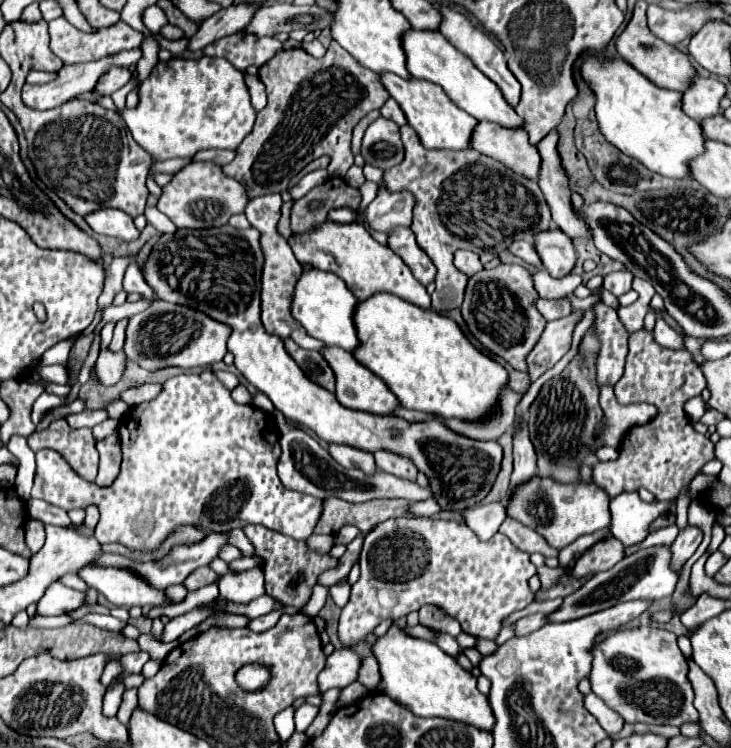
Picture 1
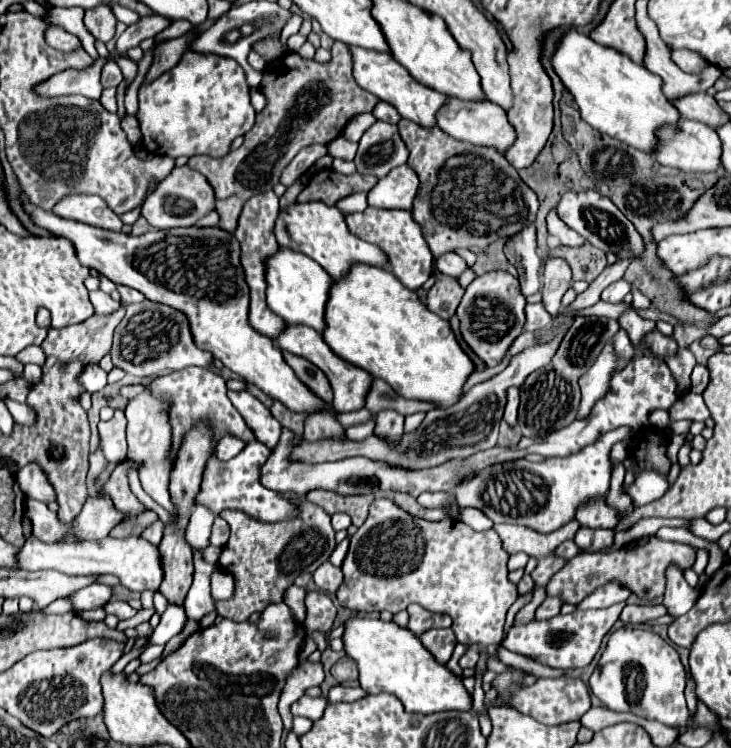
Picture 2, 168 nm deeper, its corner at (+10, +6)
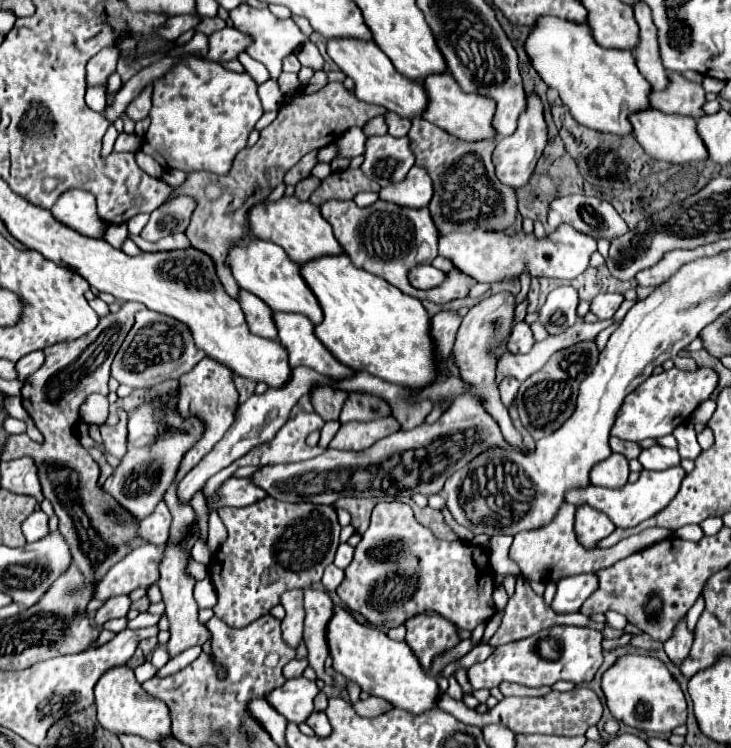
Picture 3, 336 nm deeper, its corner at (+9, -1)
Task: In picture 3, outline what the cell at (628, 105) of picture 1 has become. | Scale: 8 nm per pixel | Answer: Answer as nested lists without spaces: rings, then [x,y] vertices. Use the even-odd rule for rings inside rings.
[[[541,17],[525,43],[525,51],[541,79],[559,91],[561,101],[583,127],[601,133],[631,135],[629,117],[651,107],[649,95],[653,87],[635,67],[635,55],[631,51],[599,47],[587,25]]]

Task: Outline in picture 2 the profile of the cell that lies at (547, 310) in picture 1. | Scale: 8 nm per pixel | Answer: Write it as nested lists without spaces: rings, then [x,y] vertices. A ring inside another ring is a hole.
[[[538,302],[538,304],[528,304],[528,306],[526,306],[526,324],[524,324],[524,330],[526,330],[526,332],[542,330],[542,328],[546,328],[550,322],[552,322],[552,318],[550,318],[550,314],[546,314],[542,302]]]

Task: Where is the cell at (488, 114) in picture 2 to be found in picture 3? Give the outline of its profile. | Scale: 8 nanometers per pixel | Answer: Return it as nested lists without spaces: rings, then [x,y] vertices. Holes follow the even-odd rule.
[[[431,75],[431,79],[427,79],[423,87],[431,99],[431,107],[427,107],[427,113],[423,113],[423,119],[435,123],[437,127],[445,129],[457,139],[463,139],[469,143],[483,141],[483,139],[497,141],[497,131],[493,127],[493,115],[495,115],[493,99],[479,93],[463,93],[451,75]]]

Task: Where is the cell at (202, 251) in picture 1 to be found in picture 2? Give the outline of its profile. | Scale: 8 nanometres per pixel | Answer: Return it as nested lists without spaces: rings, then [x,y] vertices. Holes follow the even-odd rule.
[[[22,194],[22,206],[36,226],[48,230],[56,238],[70,240],[82,266],[106,276],[114,284],[142,292],[152,302],[184,312],[196,346],[210,352],[228,370],[240,374],[248,384],[258,386],[272,400],[280,400],[292,412],[310,414],[314,410],[322,410],[322,406],[332,412],[330,404],[324,404],[302,386],[274,340],[262,336],[248,324],[248,286],[240,266],[240,244],[234,234],[218,228],[190,226],[128,236],[60,218],[54,212],[34,206],[26,194]]]

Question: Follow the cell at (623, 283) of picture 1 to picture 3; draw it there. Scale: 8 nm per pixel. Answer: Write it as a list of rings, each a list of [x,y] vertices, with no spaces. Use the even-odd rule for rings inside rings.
[[[599,293],[591,301],[591,311],[599,319],[611,319],[621,303],[623,303],[623,295],[621,293]]]

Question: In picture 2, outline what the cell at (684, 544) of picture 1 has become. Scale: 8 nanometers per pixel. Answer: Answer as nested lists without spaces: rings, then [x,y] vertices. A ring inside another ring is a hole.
[[[670,566],[666,572],[666,578],[668,578],[668,582],[666,582],[666,594],[664,594],[662,604],[666,606],[666,610],[672,618],[680,618],[694,606],[698,594],[688,586],[680,568]]]

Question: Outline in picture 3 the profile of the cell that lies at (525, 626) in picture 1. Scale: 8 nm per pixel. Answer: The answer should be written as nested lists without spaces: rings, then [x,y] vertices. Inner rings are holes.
[[[583,573],[583,575],[561,579],[557,583],[557,593],[551,603],[551,609],[555,613],[573,613],[583,605],[587,595],[595,591],[595,587],[597,583],[595,583],[593,573]]]

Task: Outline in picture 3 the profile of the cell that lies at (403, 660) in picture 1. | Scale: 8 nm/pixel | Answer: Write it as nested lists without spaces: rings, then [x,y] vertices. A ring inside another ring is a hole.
[[[335,607],[335,613],[327,627],[327,643],[333,657],[333,667],[345,679],[355,681],[365,693],[389,701],[393,707],[405,709],[411,715],[423,715],[439,701],[439,687],[433,677],[425,673],[415,653],[405,641],[393,641],[377,627],[361,625],[343,607]]]

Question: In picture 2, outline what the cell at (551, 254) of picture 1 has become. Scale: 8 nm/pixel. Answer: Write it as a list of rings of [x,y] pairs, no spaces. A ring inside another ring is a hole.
[[[548,258],[544,266],[544,284],[542,284],[542,304],[546,312],[556,318],[562,310],[562,296],[572,286],[570,266],[562,258]]]

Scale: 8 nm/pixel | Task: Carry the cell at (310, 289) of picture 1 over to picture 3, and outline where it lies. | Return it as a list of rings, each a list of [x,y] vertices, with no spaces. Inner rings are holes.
[[[253,239],[247,247],[243,243],[239,243],[235,249],[231,249],[227,263],[229,263],[239,287],[261,297],[273,311],[301,313],[301,315],[309,317],[309,321],[313,325],[319,325],[323,321],[323,309],[321,309],[317,297],[313,295],[313,291],[301,277],[299,265],[289,259],[289,255],[285,253],[283,247],[261,241],[261,239]]]

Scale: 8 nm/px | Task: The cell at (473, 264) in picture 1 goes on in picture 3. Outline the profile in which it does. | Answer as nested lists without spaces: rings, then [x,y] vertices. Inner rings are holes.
[[[419,265],[419,267],[415,267],[415,271],[411,271],[411,283],[415,283],[415,287],[419,287],[419,289],[437,287],[445,279],[447,279],[447,273],[439,271],[433,265]]]

